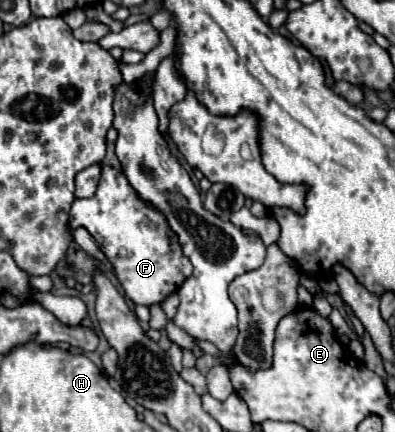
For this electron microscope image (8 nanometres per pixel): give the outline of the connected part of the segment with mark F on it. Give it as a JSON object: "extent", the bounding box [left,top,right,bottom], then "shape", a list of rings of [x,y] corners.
{"extent":[70,166,192,304],"shape":[[[102,166],[102,178],[96,194],[88,200],[74,200],[70,208],[70,226],[84,226],[96,240],[98,248],[106,254],[108,262],[112,264],[126,296],[134,304],[160,304],[164,298],[168,298],[172,292],[180,288],[180,284],[192,274],[192,264],[186,256],[182,256],[180,246],[174,240],[174,234],[170,232],[164,216],[150,208],[146,202],[142,202],[136,192],[130,188],[128,180],[120,170],[114,170],[110,166]]]}

